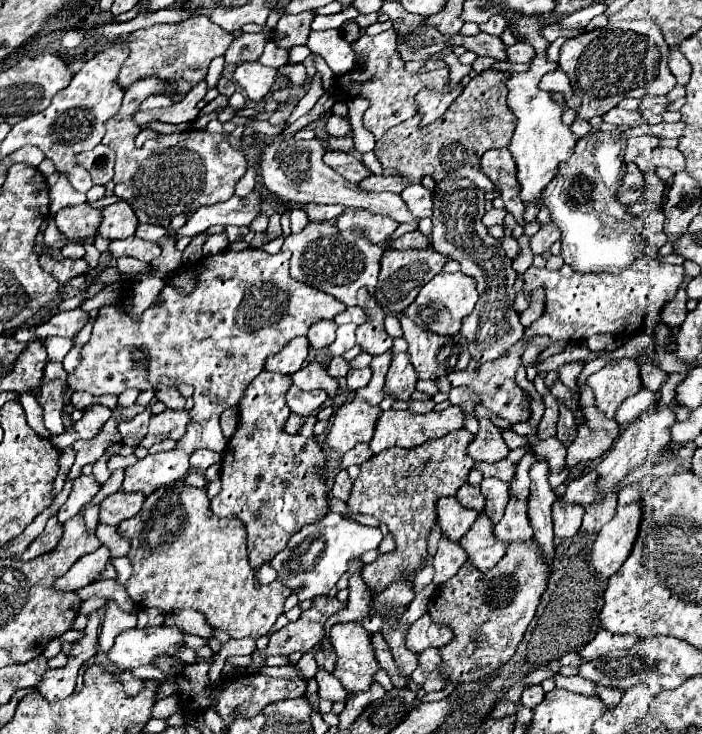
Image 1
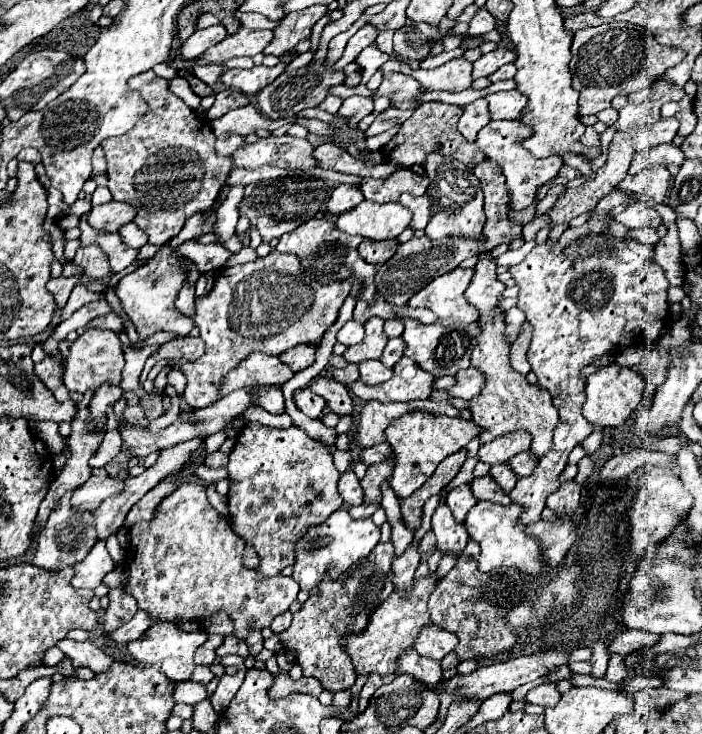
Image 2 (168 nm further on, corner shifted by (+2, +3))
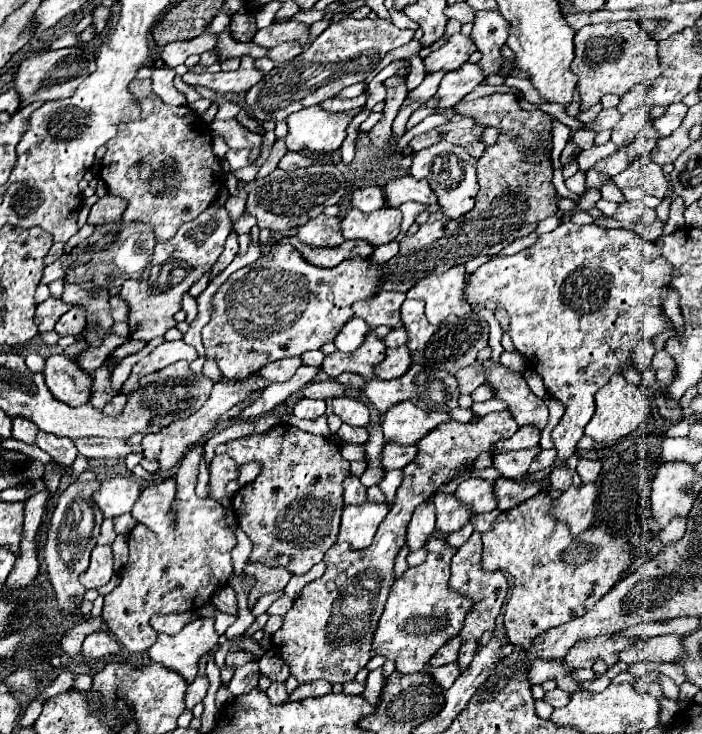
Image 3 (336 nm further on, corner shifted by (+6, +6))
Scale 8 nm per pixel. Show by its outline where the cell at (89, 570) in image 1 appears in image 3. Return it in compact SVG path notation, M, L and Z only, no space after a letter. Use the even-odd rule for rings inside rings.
M95 546L91 552L91 564L83 576L79 576L85 588L99 588L107 584L113 576L113 554L111 546Z

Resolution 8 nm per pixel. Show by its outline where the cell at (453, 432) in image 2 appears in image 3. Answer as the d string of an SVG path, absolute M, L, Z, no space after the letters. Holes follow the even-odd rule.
M497 412L497 414L483 416L477 424L473 424L473 422L463 424L463 422L449 420L445 424L439 424L439 428L433 428L427 436L423 436L423 440L419 440L419 444L415 444L419 448L419 454L415 456L415 460L411 460L411 464L407 464L407 468L403 468L403 482L397 488L395 504L389 510L389 514L385 516L385 520L379 524L373 544L365 550L351 550L347 544L335 544L323 558L323 562L327 564L325 574L321 578L309 582L303 588L301 596L293 602L293 608L283 616L283 626L273 634L273 644L279 648L279 654L287 662L291 674L301 684L313 682L313 680L345 684L345 682L351 682L361 668L365 668L365 664L375 656L375 652L371 648L371 638L373 638L377 622L383 614L383 606L385 606L389 588L395 582L393 564L395 564L397 552L405 544L405 530L407 530L411 512L419 504L423 504L427 498L431 498L431 494L441 484L455 478L461 472L461 466L465 460L475 460L479 452L487 452L493 442L513 436L517 428L519 426L515 424L515 420L511 420L509 412Z

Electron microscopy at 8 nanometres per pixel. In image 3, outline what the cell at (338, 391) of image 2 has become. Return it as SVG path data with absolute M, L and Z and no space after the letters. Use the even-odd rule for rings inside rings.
M341 396L341 398L333 398L333 412L347 424L351 426L367 426L369 422L369 408L349 396Z

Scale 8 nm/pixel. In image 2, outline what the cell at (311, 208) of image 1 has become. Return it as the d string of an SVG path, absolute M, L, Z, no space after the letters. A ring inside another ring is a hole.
M339 185L339 187L333 191L333 195L331 195L329 203L327 203L327 213L329 213L329 215L341 215L341 213L345 213L345 211L357 207L363 199L365 199L365 197L363 197L363 193L361 193L359 187Z

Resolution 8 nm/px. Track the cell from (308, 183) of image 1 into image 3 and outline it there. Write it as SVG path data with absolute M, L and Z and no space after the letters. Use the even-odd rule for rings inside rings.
M235 118L233 120L213 120L209 128L215 136L223 136L231 150L241 150L241 148L263 150L263 136L249 132Z

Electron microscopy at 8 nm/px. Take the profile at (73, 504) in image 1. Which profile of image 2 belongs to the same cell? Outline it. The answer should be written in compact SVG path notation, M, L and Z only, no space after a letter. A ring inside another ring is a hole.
M91 477L85 485L75 489L71 497L71 505L75 511L93 511L97 509L107 497L115 497L123 491L123 481L113 477Z

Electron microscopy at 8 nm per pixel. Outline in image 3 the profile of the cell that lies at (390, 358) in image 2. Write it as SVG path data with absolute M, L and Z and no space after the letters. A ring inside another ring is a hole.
M393 328L387 336L385 336L385 346L387 348L399 348L407 344L407 332L405 328Z

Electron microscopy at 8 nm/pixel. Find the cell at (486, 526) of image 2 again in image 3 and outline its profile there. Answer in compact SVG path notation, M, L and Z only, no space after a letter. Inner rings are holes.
M539 492L515 508L501 512L493 528L481 538L483 570L509 572L515 579L505 606L505 630L509 642L521 648L529 648L531 640L547 628L583 616L619 582L623 570L633 560L627 542L613 538L605 526L571 536L563 522L547 514L549 508L551 498L547 492Z

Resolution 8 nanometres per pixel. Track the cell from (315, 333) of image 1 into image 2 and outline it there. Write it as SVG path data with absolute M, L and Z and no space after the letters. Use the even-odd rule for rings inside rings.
M293 347L281 355L281 361L293 371L299 373L315 361L315 347Z

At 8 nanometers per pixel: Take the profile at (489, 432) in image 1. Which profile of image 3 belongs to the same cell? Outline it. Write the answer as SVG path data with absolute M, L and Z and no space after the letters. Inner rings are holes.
M521 426L511 438L499 440L495 444L495 452L505 452L505 450L521 450L519 446L537 446L539 444L539 430L535 426Z

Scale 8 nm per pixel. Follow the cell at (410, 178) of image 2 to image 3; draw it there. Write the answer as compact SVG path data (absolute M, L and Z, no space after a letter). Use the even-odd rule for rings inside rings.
M409 174L399 176L389 180L383 186L383 194L387 200L387 206L401 206L407 200L415 200L415 202L423 202L423 204L435 204L435 194L429 188L427 180L415 180Z

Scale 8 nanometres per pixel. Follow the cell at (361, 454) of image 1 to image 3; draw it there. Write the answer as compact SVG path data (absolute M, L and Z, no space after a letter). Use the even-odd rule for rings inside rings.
M385 444L381 450L381 464L385 470L399 470L413 460L417 454L415 446L401 446L401 444Z

